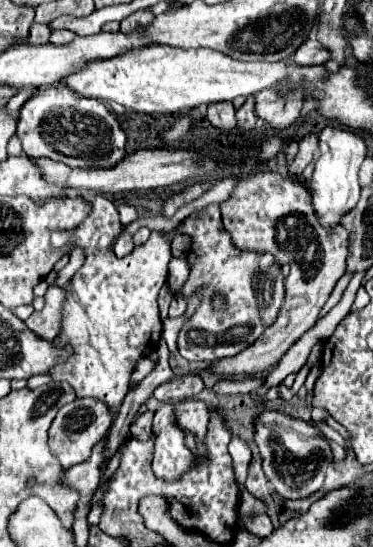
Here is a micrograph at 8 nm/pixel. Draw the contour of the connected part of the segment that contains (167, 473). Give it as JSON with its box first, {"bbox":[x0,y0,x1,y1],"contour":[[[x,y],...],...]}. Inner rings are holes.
{"bbox":[152,403,192,481],"contour":[[[162,403],[154,413],[156,451],[152,471],[166,481],[176,481],[192,463],[192,453],[184,445],[184,433],[176,425],[172,403]]]}

